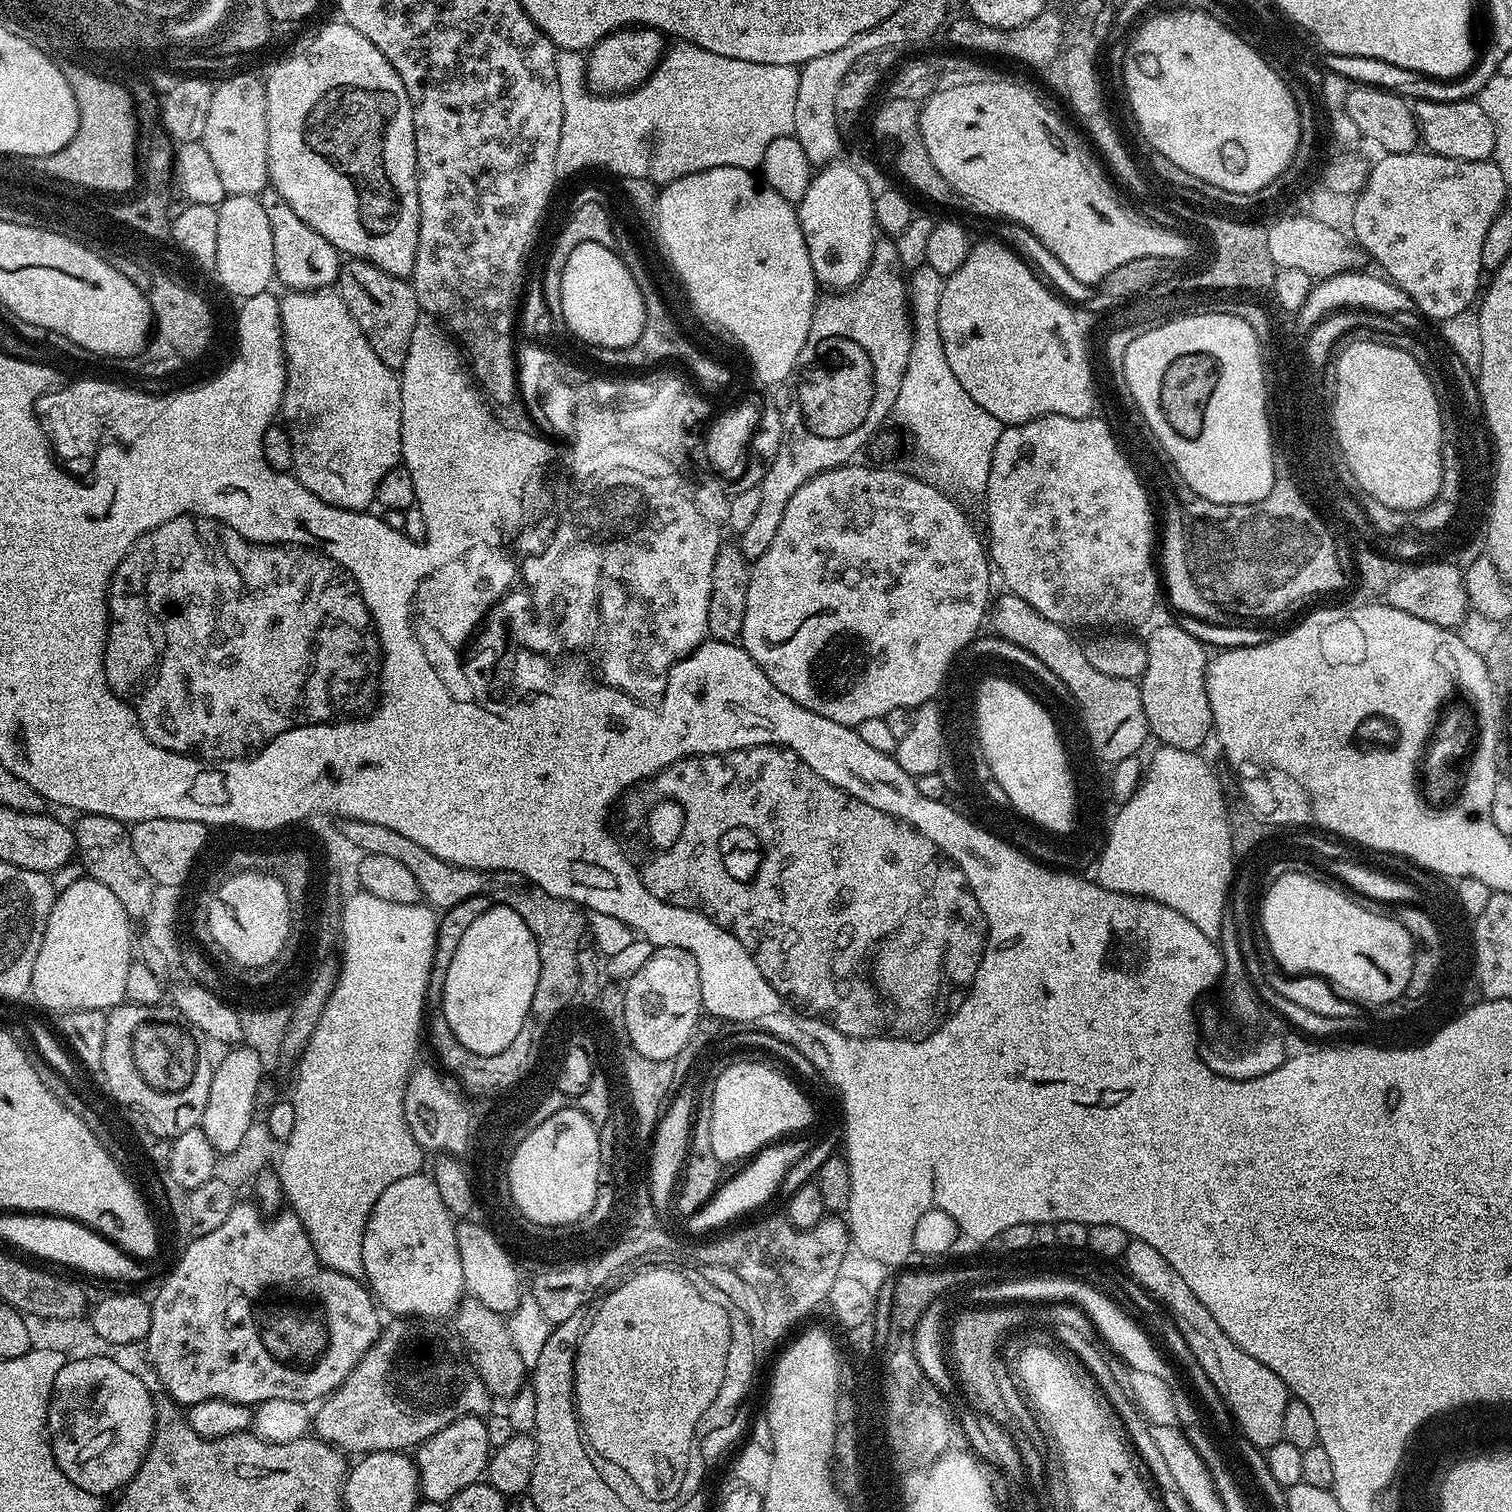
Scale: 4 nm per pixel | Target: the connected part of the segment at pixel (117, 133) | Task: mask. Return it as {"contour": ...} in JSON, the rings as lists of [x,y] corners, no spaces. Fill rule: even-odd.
{"contour":[[[64,64],[62,74],[70,82],[76,104],[82,104],[82,114],[78,114],[78,130],[72,141],[62,150],[44,157],[40,169],[46,169],[56,176],[75,180],[79,185],[92,184],[101,188],[122,188],[126,194],[138,184],[136,167],[136,107],[132,104],[132,93],[127,87],[116,98],[116,86],[96,80],[96,76],[84,76],[76,68]]]}

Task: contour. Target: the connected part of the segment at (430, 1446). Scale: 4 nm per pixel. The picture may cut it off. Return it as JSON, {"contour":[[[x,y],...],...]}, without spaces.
{"contour":[[[479,1416],[460,1417],[438,1430],[415,1449],[414,1459],[420,1475],[420,1494],[423,1499],[447,1504],[466,1486],[481,1483],[488,1467],[490,1449],[486,1438],[486,1423]]]}

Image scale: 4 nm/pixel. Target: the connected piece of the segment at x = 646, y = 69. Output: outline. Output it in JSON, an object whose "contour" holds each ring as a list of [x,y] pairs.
{"contour":[[[619,28],[609,36],[604,36],[586,52],[586,84],[591,91],[605,96],[615,96],[621,92],[630,92],[632,89],[648,81],[649,76],[660,65],[666,51],[666,37],[664,33],[654,28]]]}

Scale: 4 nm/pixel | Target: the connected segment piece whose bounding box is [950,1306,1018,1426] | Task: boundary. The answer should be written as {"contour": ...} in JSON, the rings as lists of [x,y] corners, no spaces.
{"contour":[[[976,1306],[971,1309],[973,1312],[964,1312],[956,1321],[951,1321],[950,1332],[955,1337],[956,1360],[960,1363],[960,1376],[963,1377],[959,1383],[963,1395],[970,1398],[975,1411],[983,1414],[993,1423],[1004,1426],[1009,1423],[1010,1417],[1006,1410],[1006,1402],[1002,1399],[1002,1392],[998,1390],[998,1378],[994,1378],[994,1366],[998,1363],[996,1347],[1000,1344],[1000,1339],[1018,1324],[1017,1317],[1004,1306]]]}

